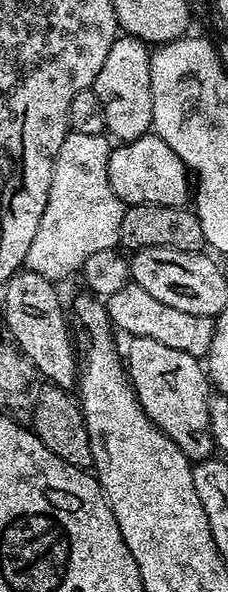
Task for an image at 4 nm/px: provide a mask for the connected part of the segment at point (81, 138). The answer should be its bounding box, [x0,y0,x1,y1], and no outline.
[24,131,126,282]

